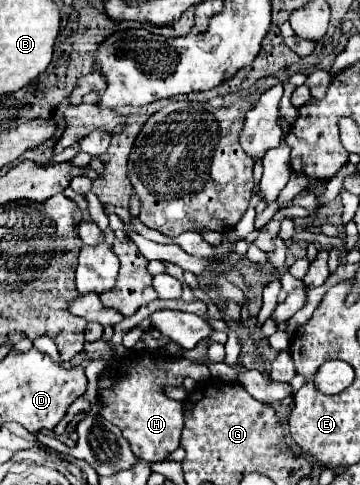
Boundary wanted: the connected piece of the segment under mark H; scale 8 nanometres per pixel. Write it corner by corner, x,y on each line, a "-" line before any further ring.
143,352
131,360
123,360
123,364
125,368
119,372
117,378
113,378
111,386
97,388
97,416
113,422
121,430
137,458
149,462
163,462
173,450
179,448
179,438
183,430
183,402
169,398
165,394
165,388
183,386
183,380
187,376
209,378
209,368
183,356
161,358
149,352

